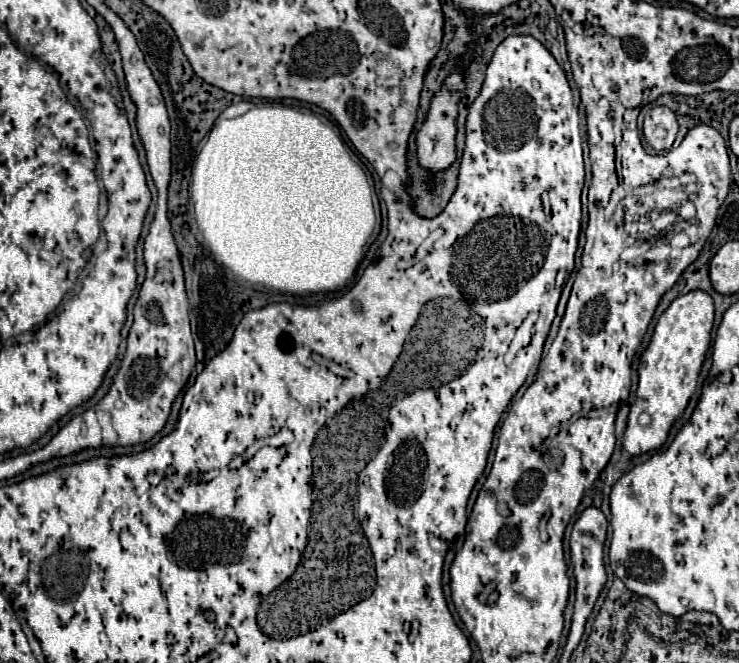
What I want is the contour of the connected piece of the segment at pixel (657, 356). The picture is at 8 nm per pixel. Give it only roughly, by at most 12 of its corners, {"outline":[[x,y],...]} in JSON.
{"outline":[[677,296],[641,356],[623,448],[661,448],[695,394],[713,298]]}

